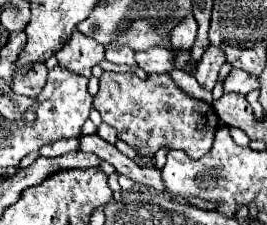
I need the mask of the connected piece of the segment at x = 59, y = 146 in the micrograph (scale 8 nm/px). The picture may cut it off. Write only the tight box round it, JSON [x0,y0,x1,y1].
[39,139,77,157]

